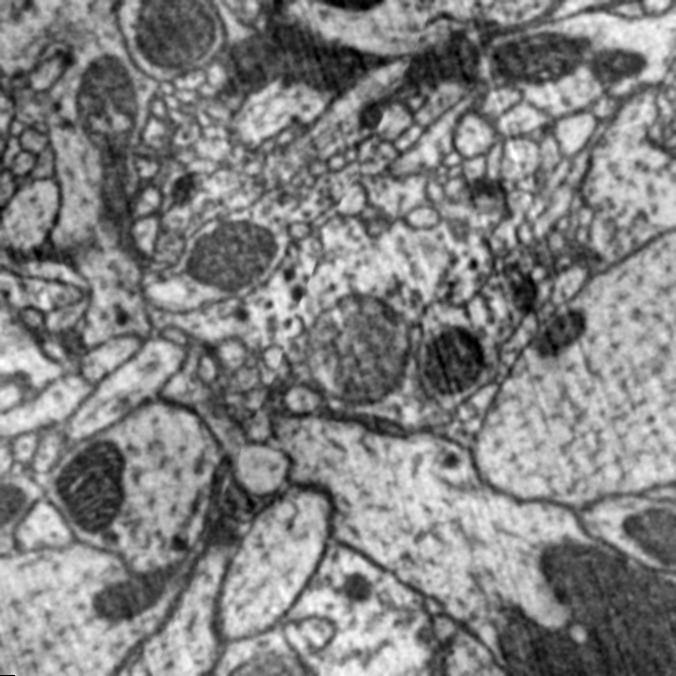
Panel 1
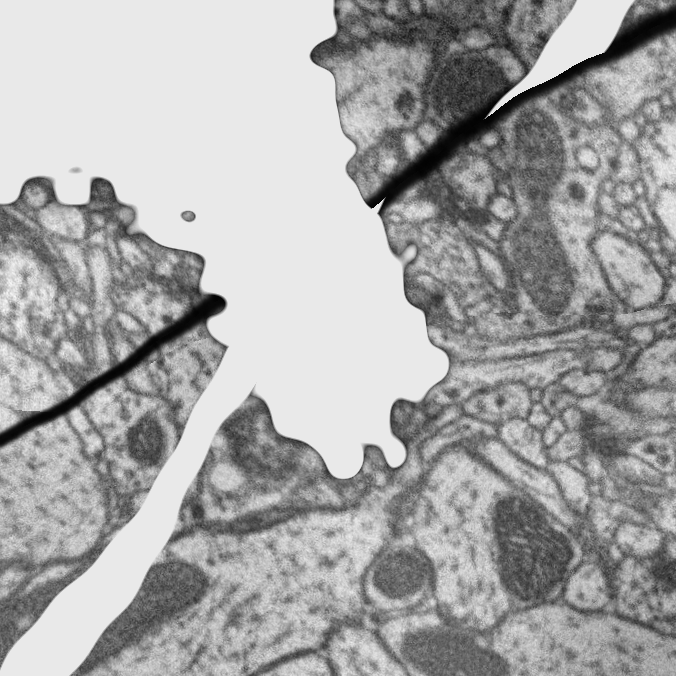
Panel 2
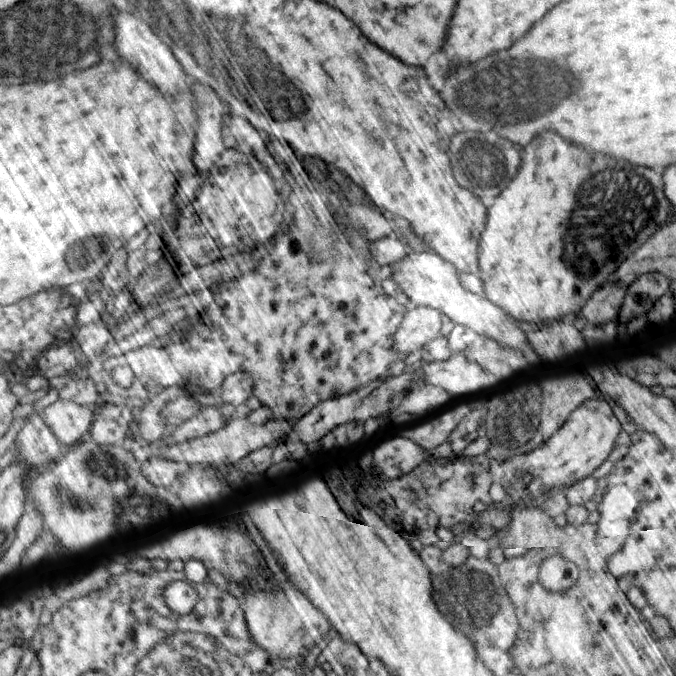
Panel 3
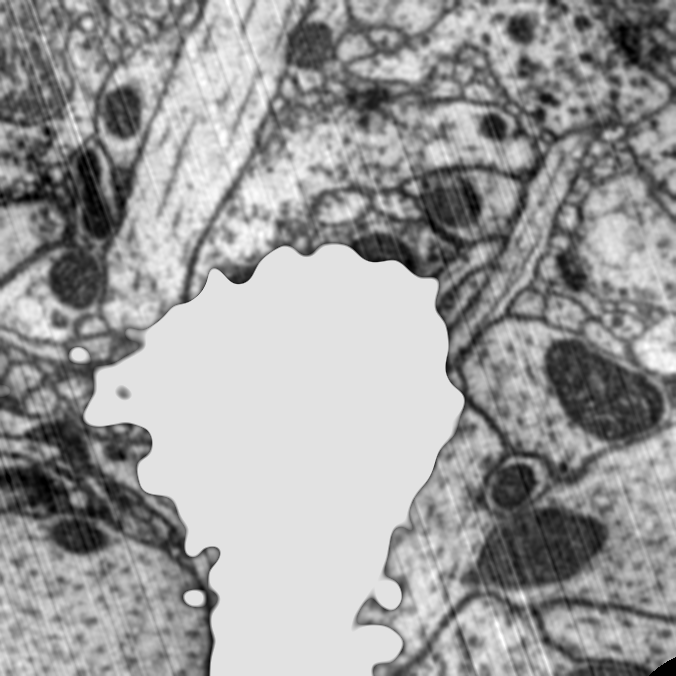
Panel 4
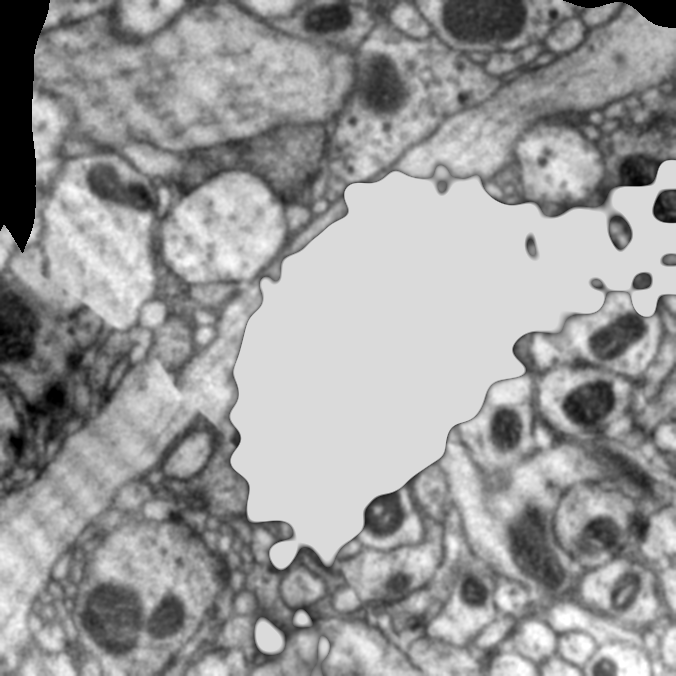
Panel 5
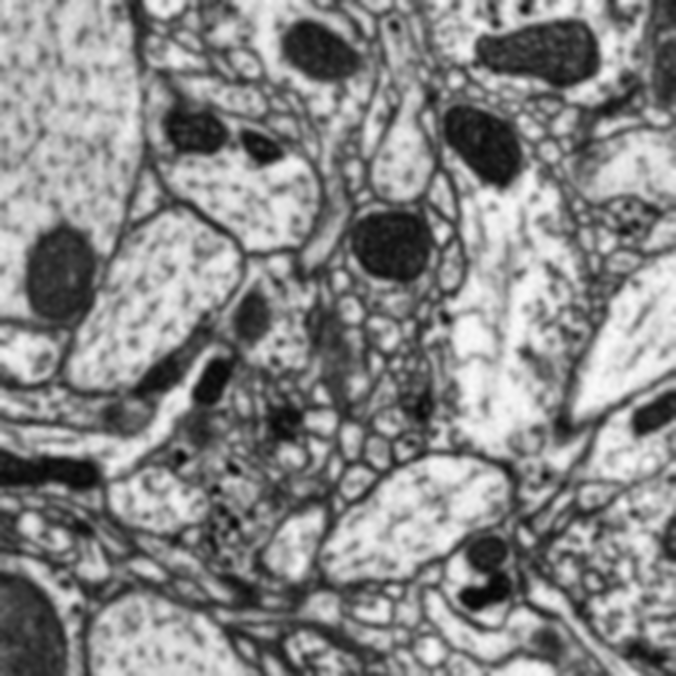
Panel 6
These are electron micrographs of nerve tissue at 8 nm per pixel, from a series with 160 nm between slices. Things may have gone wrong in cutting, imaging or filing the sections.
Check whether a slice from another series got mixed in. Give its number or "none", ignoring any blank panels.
5

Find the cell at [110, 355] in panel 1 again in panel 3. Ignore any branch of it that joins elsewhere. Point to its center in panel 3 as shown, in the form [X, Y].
[605, 301]

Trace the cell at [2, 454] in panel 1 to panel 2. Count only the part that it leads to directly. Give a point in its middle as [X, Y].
[633, 540]

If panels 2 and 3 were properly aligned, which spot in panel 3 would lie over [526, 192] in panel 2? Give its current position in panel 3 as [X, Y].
[495, 490]

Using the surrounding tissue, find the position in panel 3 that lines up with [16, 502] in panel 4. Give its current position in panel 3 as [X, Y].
[14, 315]

